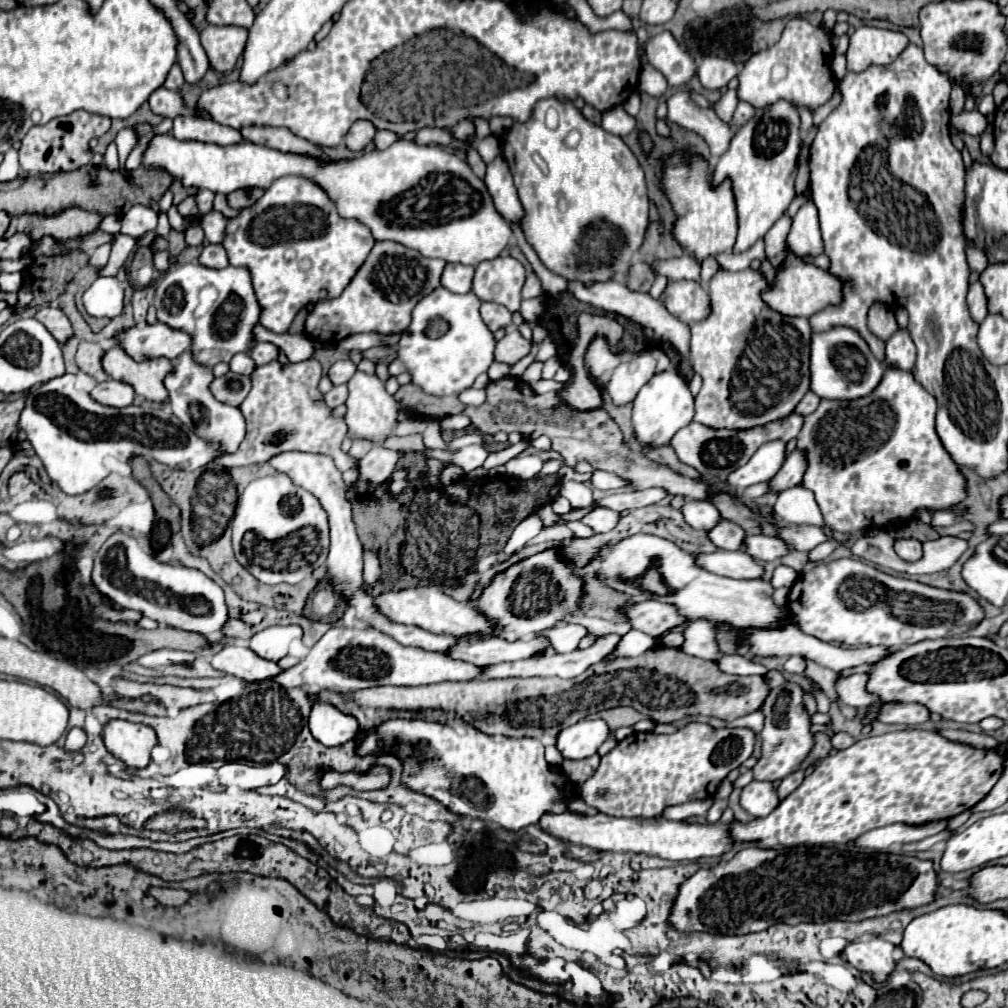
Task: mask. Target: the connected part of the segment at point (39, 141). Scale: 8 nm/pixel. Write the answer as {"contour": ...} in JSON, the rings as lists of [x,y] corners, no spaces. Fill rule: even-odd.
{"contour":[[[86,110],[72,112],[68,116],[60,116],[50,120],[44,126],[34,126],[22,138],[22,146],[18,150],[20,166],[32,176],[38,174],[54,174],[54,172],[72,172],[84,168],[92,162],[90,140],[106,134],[110,128],[110,118],[100,114],[90,114]]]}

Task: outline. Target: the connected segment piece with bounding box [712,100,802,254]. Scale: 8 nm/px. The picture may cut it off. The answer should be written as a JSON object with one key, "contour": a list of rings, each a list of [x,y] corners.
{"contour":[[[780,100],[766,110],[758,110],[756,116],[746,122],[730,142],[730,148],[720,156],[712,172],[712,188],[720,186],[726,178],[732,182],[732,192],[738,212],[738,236],[732,252],[746,252],[756,240],[760,240],[768,228],[786,212],[794,198],[796,158],[800,152],[798,110]]]}

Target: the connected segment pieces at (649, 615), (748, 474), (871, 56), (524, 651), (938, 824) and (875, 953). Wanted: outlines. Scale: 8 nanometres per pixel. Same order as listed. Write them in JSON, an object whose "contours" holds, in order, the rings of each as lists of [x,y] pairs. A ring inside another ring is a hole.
{"contours":[[[[658,600],[626,604],[624,608],[620,608],[620,612],[626,614],[632,628],[636,628],[644,634],[650,634],[650,636],[658,636],[658,634],[666,632],[668,628],[682,624],[682,620],[684,620],[674,606],[662,604]]],[[[774,440],[766,442],[756,450],[756,454],[744,464],[726,476],[726,484],[730,488],[746,488],[758,482],[768,482],[784,464],[784,442]]],[[[862,26],[850,38],[846,54],[846,66],[850,72],[862,72],[872,64],[890,64],[908,46],[908,38],[902,32]]],[[[488,638],[476,642],[458,642],[446,656],[454,660],[462,660],[474,666],[488,666],[498,662],[512,662],[512,660],[526,660],[536,652],[546,652],[548,640],[546,638],[524,638],[518,642],[506,642],[502,638]]],[[[936,820],[926,824],[890,824],[882,828],[874,828],[864,832],[854,840],[857,848],[868,849],[874,852],[890,852],[901,854],[901,847],[906,842],[918,842],[932,834],[938,834],[946,828],[948,820]]],[[[878,936],[848,944],[844,950],[844,960],[850,962],[856,970],[870,974],[874,982],[884,982],[896,968],[892,952],[894,952],[894,944]]]]}

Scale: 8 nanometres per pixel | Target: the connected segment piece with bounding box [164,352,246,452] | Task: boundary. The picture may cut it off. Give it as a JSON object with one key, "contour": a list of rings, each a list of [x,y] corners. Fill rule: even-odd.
{"contour":[[[184,352],[180,356],[174,372],[166,376],[164,384],[170,394],[172,412],[180,418],[180,422],[184,422],[196,436],[202,436],[202,440],[210,440],[210,444],[220,444],[220,452],[236,452],[246,434],[244,416],[242,416],[240,408],[222,404],[212,396],[212,392],[208,388],[212,380],[214,380],[212,370],[196,364],[192,360],[192,352]]]}

